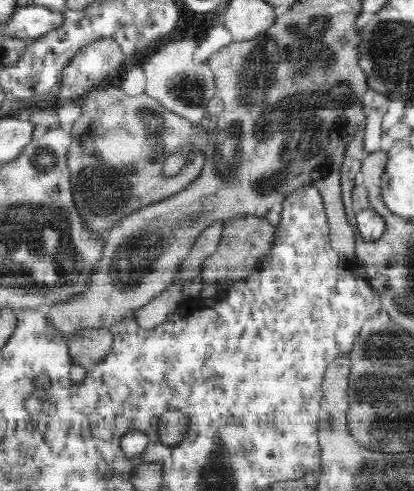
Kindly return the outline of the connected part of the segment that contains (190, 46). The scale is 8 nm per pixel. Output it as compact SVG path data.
M193 39L173 41L145 59L143 69L147 72L147 95L156 99L169 111L188 119L192 123L205 122L208 118L207 103L216 96L216 82L212 68L205 63L193 63L195 51Z

